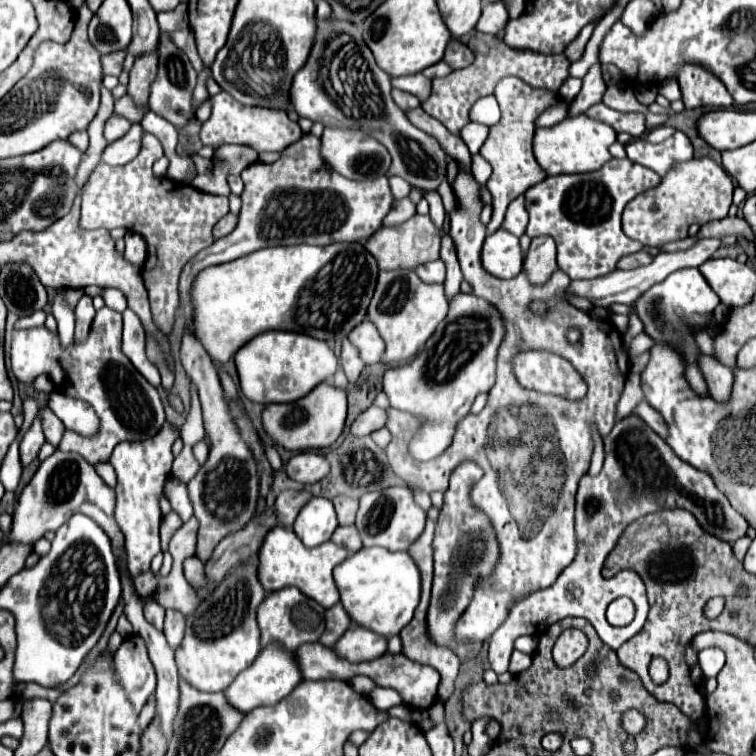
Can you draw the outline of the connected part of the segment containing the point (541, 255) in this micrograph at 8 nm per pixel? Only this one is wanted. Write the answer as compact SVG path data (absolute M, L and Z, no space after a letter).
M549 236L533 238L531 248L523 260L523 272L527 280L535 286L543 286L555 270L557 270L555 242Z

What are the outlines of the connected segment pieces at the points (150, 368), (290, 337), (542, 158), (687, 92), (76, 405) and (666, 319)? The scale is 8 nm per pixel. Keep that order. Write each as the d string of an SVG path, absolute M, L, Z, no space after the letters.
M129 308L122 313L122 351L131 364L145 376L145 380L153 386L161 384L159 370L145 356L145 330L138 316Z
M263 332L235 354L241 392L259 404L295 402L317 384L327 382L339 368L339 360L327 342L297 332Z
M579 114L579 116L569 116L563 122L549 126L549 128L537 128L533 150L535 150L537 162L547 172L547 176L595 172L607 160L611 160L609 146L615 142L615 138L617 134L611 126L591 120L585 114Z
M683 64L677 82L681 86L685 108L729 108L733 104L733 98L729 90L723 86L723 82L699 64Z
M49 394L49 408L59 416L59 420L65 424L65 428L83 434L93 436L99 432L99 418L91 404L85 400L69 398L65 394Z
M683 268L673 272L671 276L667 276L663 282L655 284L651 290L647 290L647 294L643 294L637 302L635 302L635 310L637 316L641 318L645 332L655 340L655 342L667 342L677 346L679 350L683 350L689 358L689 374L687 380L691 384L693 390L697 390L697 394L707 394L707 384L697 368L697 346L691 338L691 322L695 326L705 328L707 316L709 312L713 312L719 306L719 296L711 290L711 286L707 284L707 280L703 278L703 274L697 268Z

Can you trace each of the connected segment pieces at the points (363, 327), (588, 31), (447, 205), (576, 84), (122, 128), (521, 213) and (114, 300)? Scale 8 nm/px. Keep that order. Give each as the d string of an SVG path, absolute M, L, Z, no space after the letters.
M363 320L349 334L349 342L359 350L359 356L365 364L377 364L383 354L383 340L375 326L369 320Z
M595 24L585 26L585 28L579 32L579 36L565 48L563 54L565 54L571 62L577 62L577 60L583 56L583 52L585 52L585 44L589 42L589 38L591 38L591 34L593 34L593 26L595 26Z
M443 182L437 192L440 194L443 206L446 212L452 212L457 206L457 198L449 185L449 182Z
M569 77L561 86L559 93L565 101L571 102L580 92L581 87L581 79Z
M113 114L107 120L107 124L105 124L105 138L109 138L109 142L115 142L117 138L121 138L121 136L127 134L127 130L131 128L131 124L127 118Z
M519 196L515 198L509 208L507 208L507 214L505 214L505 220L501 224L503 230L511 232L513 236L523 236L525 234L525 226L527 226L527 210L525 210L525 198Z
M107 288L107 290L103 292L103 300L105 300L105 304L107 304L109 308L113 308L113 310L117 310L117 312L123 312L123 310L127 308L127 300L125 300L123 292L117 290L117 288Z

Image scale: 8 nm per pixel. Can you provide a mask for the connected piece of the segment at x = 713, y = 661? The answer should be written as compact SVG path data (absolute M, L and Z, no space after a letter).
M705 648L699 652L699 666L705 678L715 678L725 666L725 654L719 648Z

